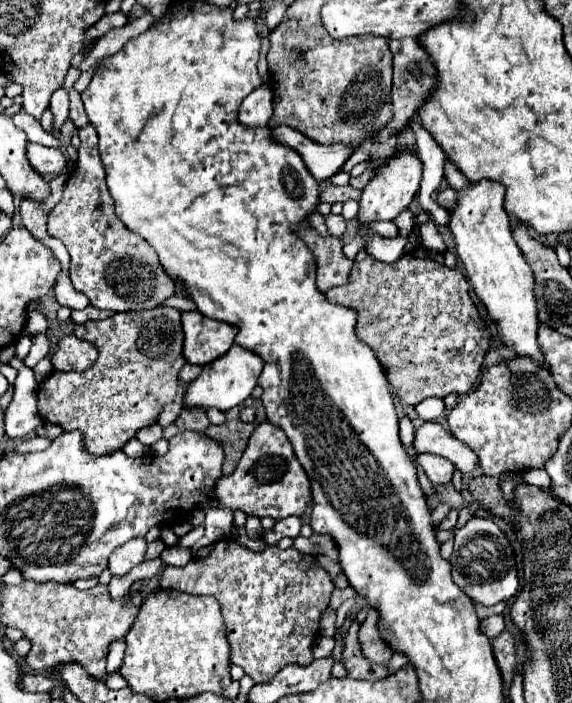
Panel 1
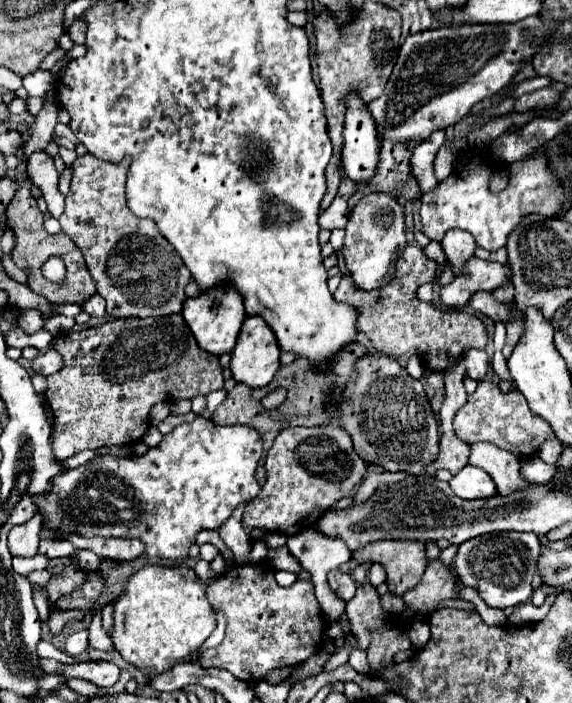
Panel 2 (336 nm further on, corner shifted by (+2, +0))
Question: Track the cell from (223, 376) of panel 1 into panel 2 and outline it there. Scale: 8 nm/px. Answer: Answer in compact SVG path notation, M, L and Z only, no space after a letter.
M248 317L232 351L230 371L236 383L264 387L280 367L280 349L262 317Z

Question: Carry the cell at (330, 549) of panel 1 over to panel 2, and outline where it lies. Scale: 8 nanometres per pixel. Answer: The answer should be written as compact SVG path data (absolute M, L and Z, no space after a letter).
M376 541L352 553L352 559L358 563L382 563L388 573L388 591L398 597L420 583L428 565L424 557L424 543L418 541Z

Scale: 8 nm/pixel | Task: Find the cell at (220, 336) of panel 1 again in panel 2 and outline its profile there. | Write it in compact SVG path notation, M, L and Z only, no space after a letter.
M212 289L212 293L202 293L198 297L186 299L184 307L182 307L182 315L184 315L190 331L194 333L198 345L204 351L218 355L218 357L224 353L232 353L240 327L246 319L242 297L238 293L234 293L234 289Z

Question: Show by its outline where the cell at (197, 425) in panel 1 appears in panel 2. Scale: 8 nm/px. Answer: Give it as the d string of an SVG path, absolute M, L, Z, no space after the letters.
M186 413L186 415L168 415L168 417L158 425L158 431L160 431L162 435L168 435L176 425L186 423L186 421L192 421L194 417L196 417L194 413Z

